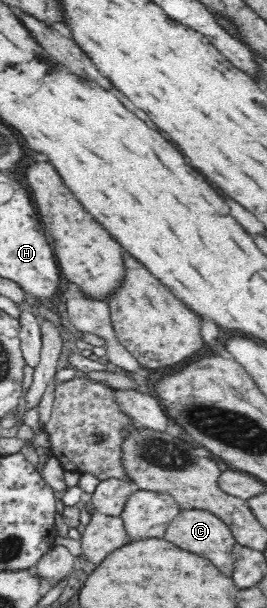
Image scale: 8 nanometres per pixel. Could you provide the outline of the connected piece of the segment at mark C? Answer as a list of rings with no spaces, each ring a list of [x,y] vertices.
[[[195,509],[181,510],[180,512],[181,514],[170,522],[169,528],[167,528],[167,534],[165,534],[165,540],[173,542],[175,546],[179,546],[183,550],[189,550],[189,552],[195,552],[195,554],[205,556],[207,560],[211,560],[213,564],[217,564],[217,568],[223,574],[231,576],[235,562],[232,550],[237,543],[231,529],[221,518],[209,510]]]

